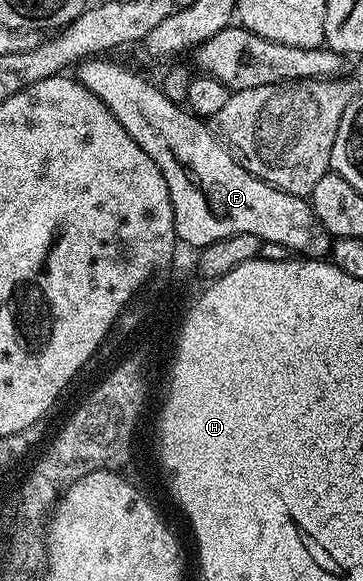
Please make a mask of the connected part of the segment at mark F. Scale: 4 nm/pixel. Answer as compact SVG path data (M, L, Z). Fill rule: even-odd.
M89 58L81 60L74 68L74 79L90 90L90 94L94 94L98 99L106 105L107 108L114 114L114 118L118 118L118 122L122 126L122 130L126 130L126 134L130 134L130 138L134 138L134 142L138 142L138 146L142 146L142 150L146 150L146 154L150 154L150 158L154 162L154 166L158 166L158 170L162 170L162 178L166 178L166 190L170 190L170 202L174 210L174 230L176 231L176 239L181 245L189 244L193 250L205 248L208 244L218 242L227 236L234 234L254 234L264 244L277 244L284 248L285 253L295 254L300 258L324 258L331 253L333 237L328 235L320 220L312 212L312 205L305 197L295 196L289 192L283 192L267 184L265 180L259 180L257 176L252 176L242 165L232 157L231 152L216 139L216 133L201 117L193 116L188 111L187 107L170 102L170 98L166 98L166 94L155 83L151 84L144 76L139 76L132 68L127 68L124 64L119 64L116 60L108 60L112 58Z

